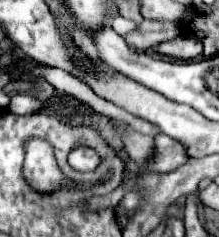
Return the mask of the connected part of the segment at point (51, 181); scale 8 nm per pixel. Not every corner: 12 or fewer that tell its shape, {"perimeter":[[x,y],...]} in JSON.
{"perimeter":[[41,138],[25,140],[23,178],[37,194],[91,190],[97,182],[67,178]]}

